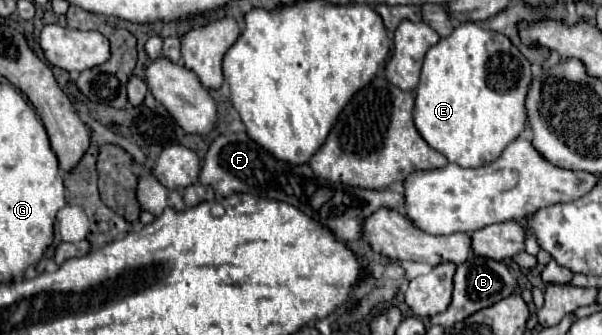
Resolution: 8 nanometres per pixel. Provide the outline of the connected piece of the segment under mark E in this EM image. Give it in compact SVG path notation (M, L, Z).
M476 23L458 25L450 37L440 39L428 49L422 65L420 85L416 89L414 125L422 139L440 151L450 163L462 167L482 167L496 161L502 151L518 139L528 125L526 97L532 83L532 69L528 59L510 43L508 37L486 31Z

